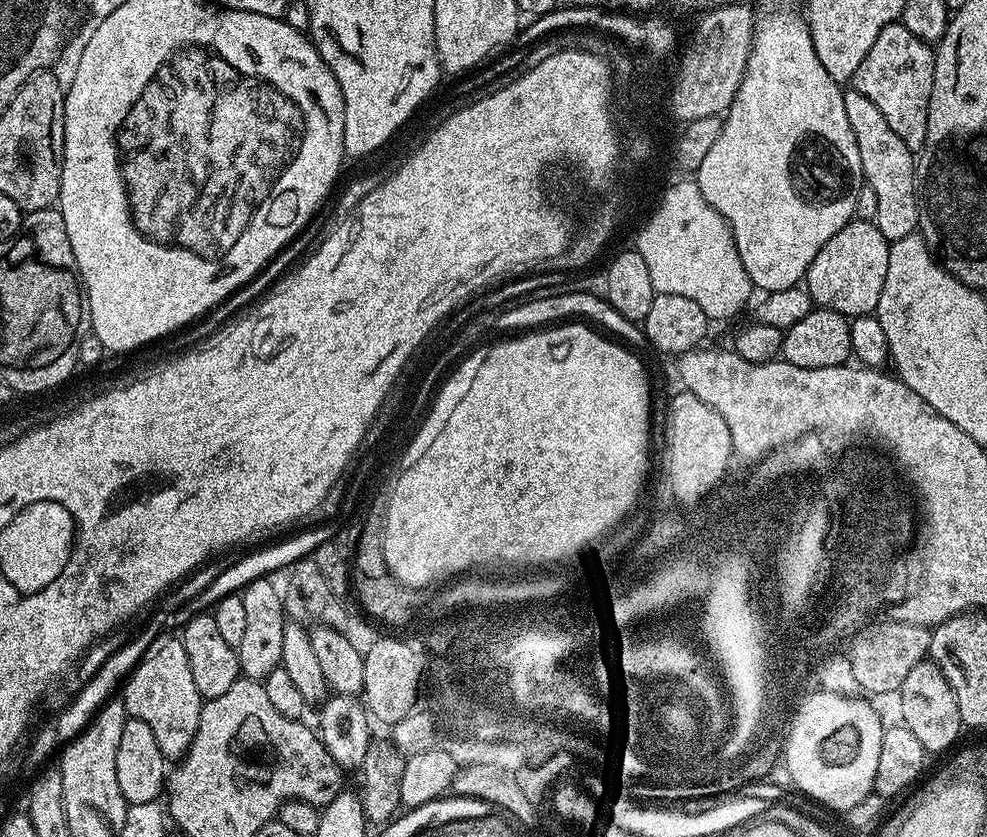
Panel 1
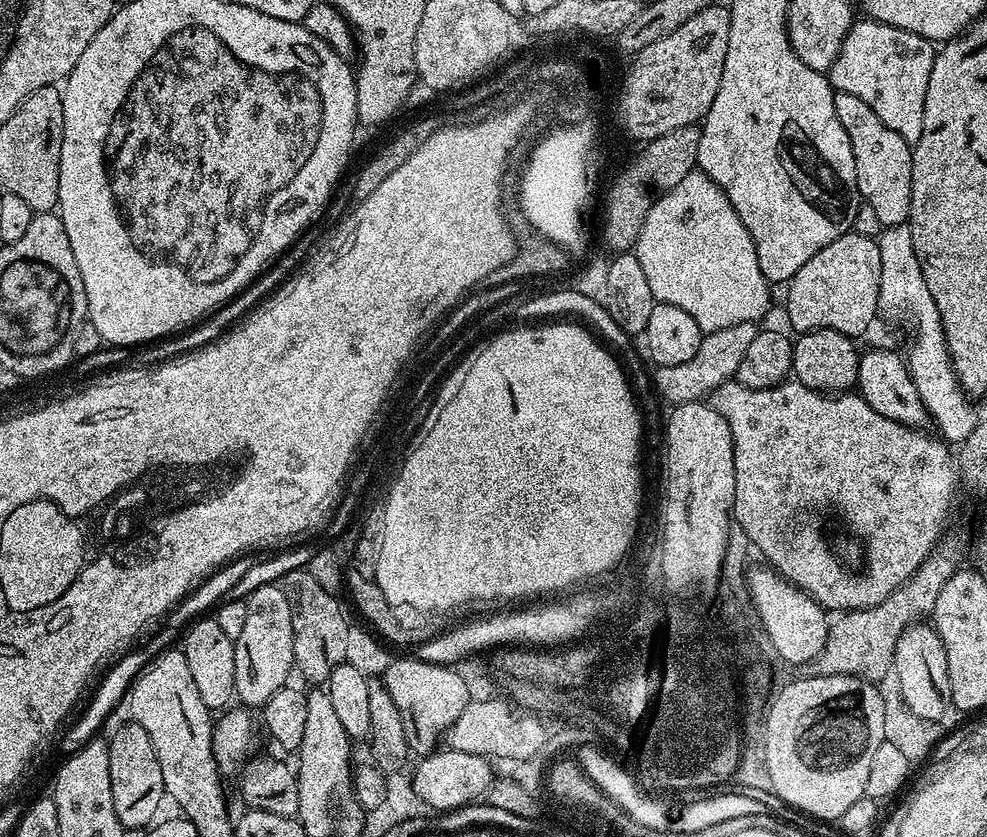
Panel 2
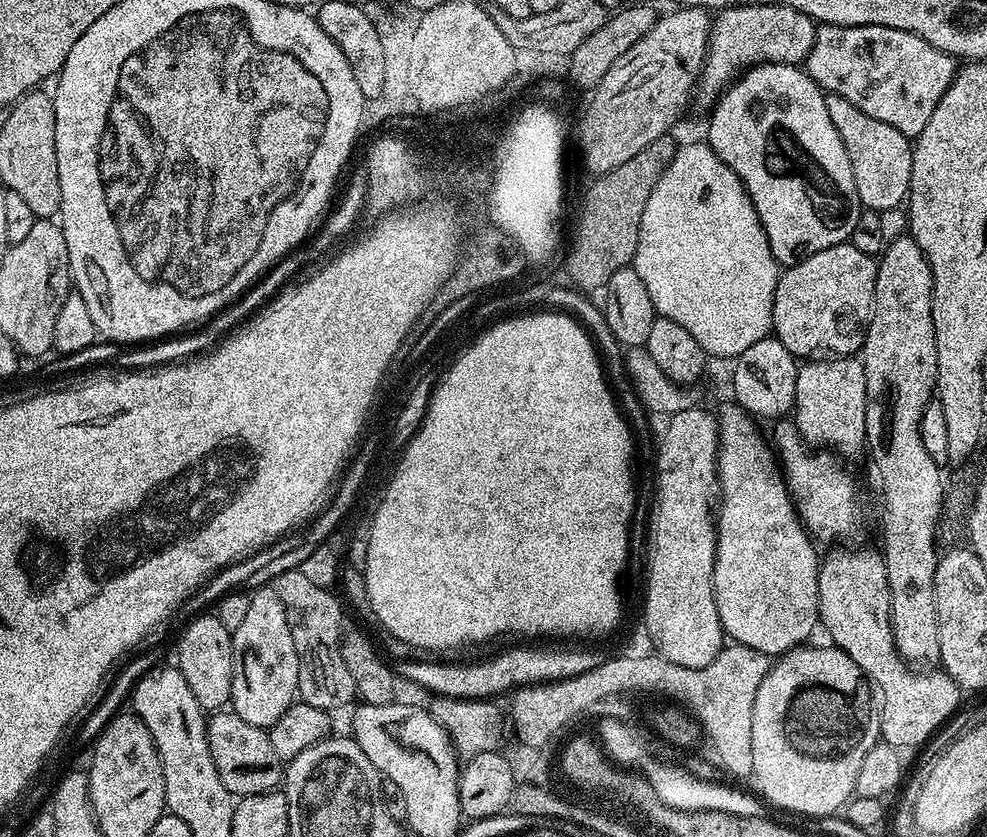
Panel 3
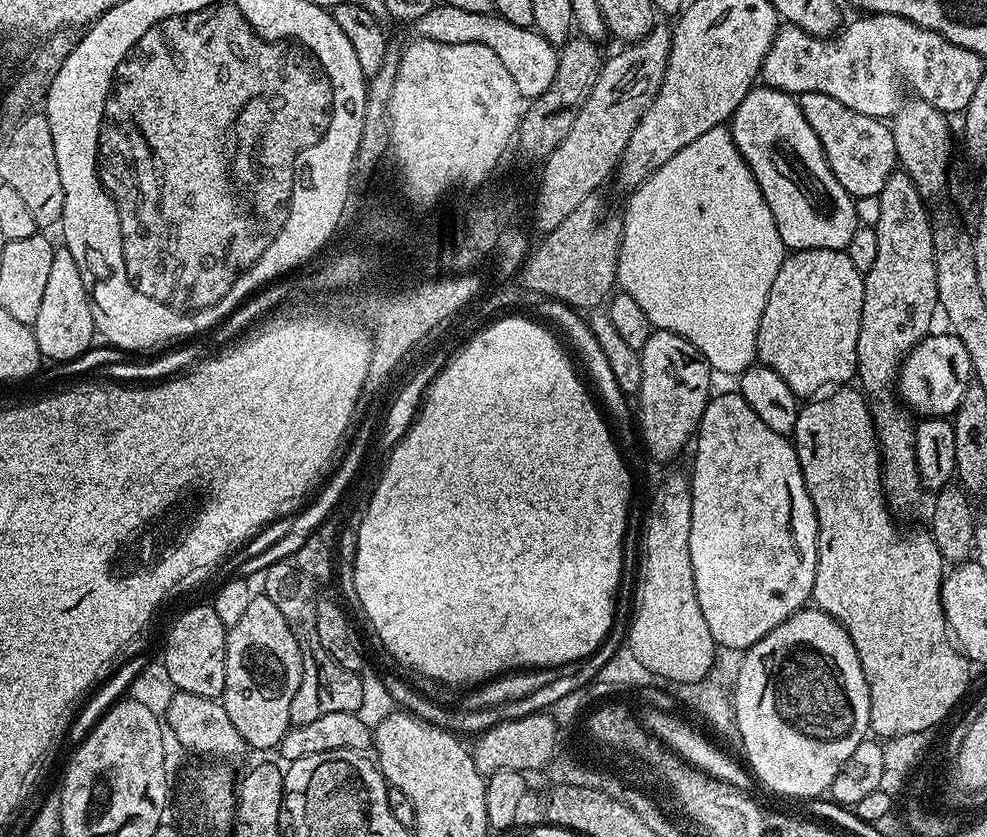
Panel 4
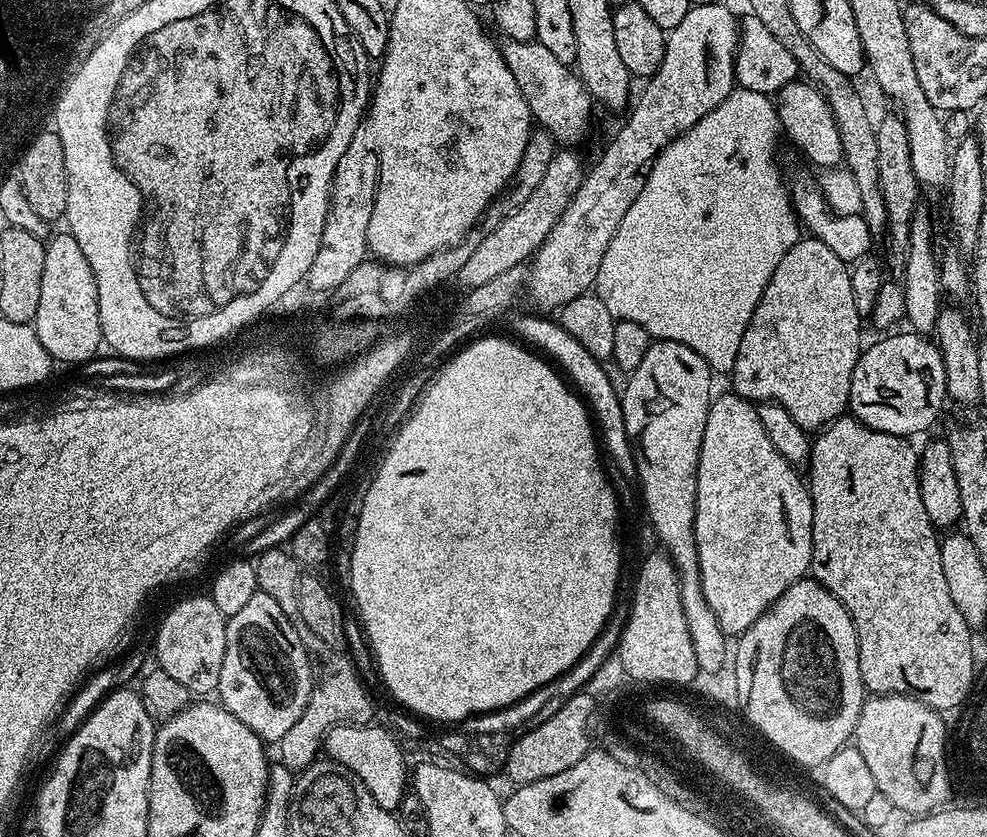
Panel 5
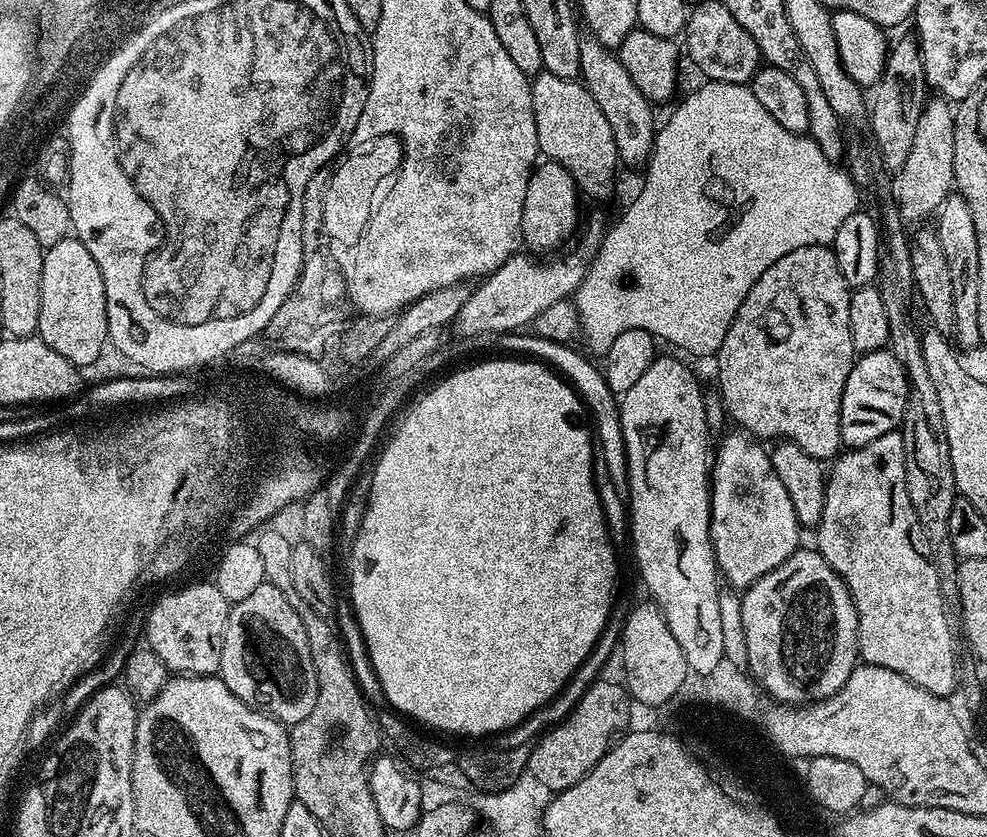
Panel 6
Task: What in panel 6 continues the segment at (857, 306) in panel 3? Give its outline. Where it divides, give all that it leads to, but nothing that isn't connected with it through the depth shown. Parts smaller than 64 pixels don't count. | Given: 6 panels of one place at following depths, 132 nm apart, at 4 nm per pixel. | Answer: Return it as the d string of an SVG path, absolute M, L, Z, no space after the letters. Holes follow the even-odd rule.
M823 244L802 246L782 258L778 258L778 262L774 262L774 266L770 266L770 270L766 270L762 274L762 278L758 278L758 282L754 282L754 286L750 286L750 294L746 294L742 306L738 306L738 314L734 314L734 322L730 322L730 330L726 330L726 338L722 338L720 351L714 357L716 376L720 379L718 395L724 402L731 423L736 423L733 425L739 426L747 435L761 442L795 440L798 446L802 446L806 450L806 454L810 454L815 460L821 462L831 461L841 451L840 399L842 398L842 390L846 386L846 378L858 356L850 334L851 297L852 292L838 266L835 251Z

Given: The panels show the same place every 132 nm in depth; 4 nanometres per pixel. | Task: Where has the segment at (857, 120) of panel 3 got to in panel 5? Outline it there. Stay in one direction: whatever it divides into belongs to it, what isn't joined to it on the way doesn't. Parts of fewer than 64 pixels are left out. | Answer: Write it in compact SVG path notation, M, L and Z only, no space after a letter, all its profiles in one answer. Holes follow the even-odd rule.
M797 78L791 80L775 93L776 118L779 127L788 135L788 140L809 160L817 164L817 169L827 170L835 168L844 159L842 154L842 138L838 138L838 126L834 122L834 114L822 98L822 94L813 84Z

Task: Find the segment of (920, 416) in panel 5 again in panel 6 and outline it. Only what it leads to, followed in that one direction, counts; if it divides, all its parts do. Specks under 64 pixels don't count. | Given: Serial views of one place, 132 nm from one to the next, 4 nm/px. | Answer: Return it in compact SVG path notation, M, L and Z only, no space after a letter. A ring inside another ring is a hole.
M890 350L865 352L853 363L840 399L840 438L849 449L861 448L903 425L908 401L908 375Z

